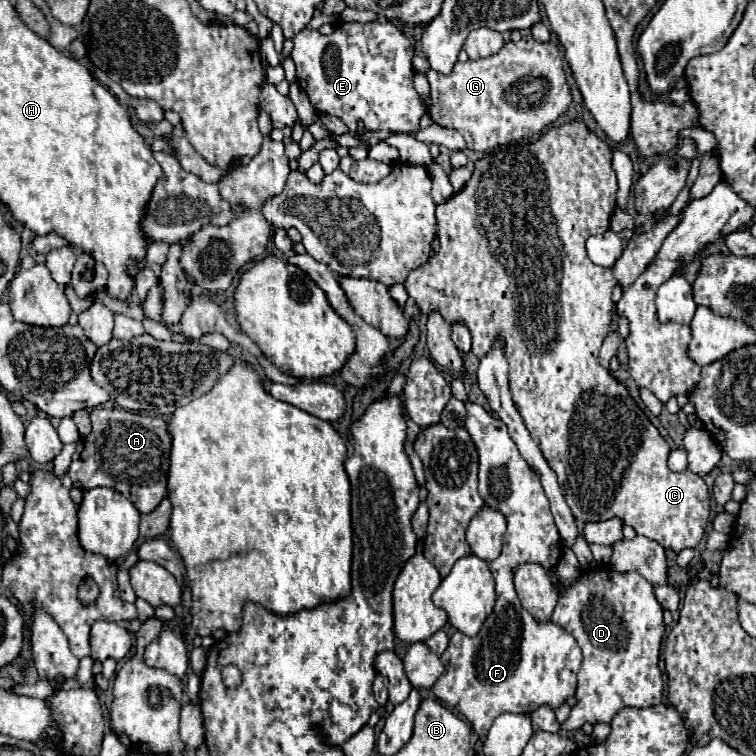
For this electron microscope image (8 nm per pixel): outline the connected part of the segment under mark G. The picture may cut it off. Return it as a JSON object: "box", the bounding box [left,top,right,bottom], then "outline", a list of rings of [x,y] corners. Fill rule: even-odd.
{"box":[426,35,573,153],"outline":[[[523,35],[519,43],[505,43],[499,53],[487,59],[457,63],[449,75],[429,69],[426,77],[431,96],[427,113],[433,123],[459,131],[467,147],[479,153],[487,153],[507,141],[533,137],[565,115],[573,103],[559,47],[541,43],[533,35]]]}

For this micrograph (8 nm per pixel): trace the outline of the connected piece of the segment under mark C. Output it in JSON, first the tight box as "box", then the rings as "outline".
{"box":[405,121,709,553],"outline":[[[575,121],[575,123],[567,123],[561,127],[549,129],[539,141],[511,143],[511,145],[505,145],[505,147],[477,159],[475,171],[473,171],[471,179],[467,181],[467,185],[459,193],[455,193],[451,199],[437,205],[439,251],[425,265],[411,271],[411,275],[407,277],[405,289],[407,289],[409,297],[415,299],[417,307],[421,309],[423,315],[431,315],[433,311],[437,311],[437,313],[441,313],[441,317],[447,323],[465,323],[471,331],[471,337],[473,337],[471,351],[477,359],[483,359],[489,353],[489,349],[493,347],[493,341],[501,339],[503,351],[505,351],[505,357],[509,363],[509,385],[511,385],[513,401],[519,407],[519,413],[525,421],[525,427],[531,433],[531,439],[539,445],[549,467],[555,471],[559,487],[563,491],[563,497],[565,497],[565,501],[577,521],[591,523],[591,521],[607,521],[607,519],[619,517],[623,521],[623,525],[633,527],[637,535],[653,539],[661,547],[665,547],[665,549],[671,547],[675,553],[679,553],[685,547],[697,547],[705,535],[705,527],[709,523],[709,489],[699,475],[687,473],[687,471],[675,473],[667,467],[667,455],[671,451],[669,443],[659,435],[655,425],[651,425],[647,415],[635,405],[629,391],[621,383],[617,383],[607,369],[603,369],[599,365],[599,347],[609,331],[611,309],[613,309],[611,291],[617,285],[617,279],[613,277],[611,269],[597,267],[595,263],[589,261],[589,257],[585,253],[585,241],[591,235],[601,235],[601,233],[609,231],[611,215],[617,207],[617,177],[613,171],[611,157],[613,157],[613,153],[609,149],[609,145],[603,143],[601,139],[597,139],[583,123]]]}

